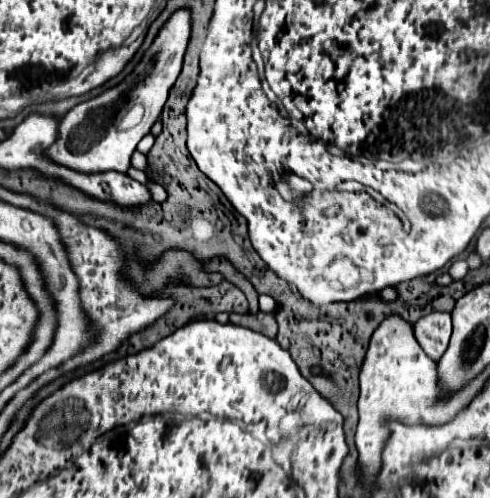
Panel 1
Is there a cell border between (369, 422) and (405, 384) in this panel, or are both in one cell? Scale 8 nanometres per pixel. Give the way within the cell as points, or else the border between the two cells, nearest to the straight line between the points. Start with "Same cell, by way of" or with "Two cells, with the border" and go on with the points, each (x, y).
Same cell, by way of (387, 400)

